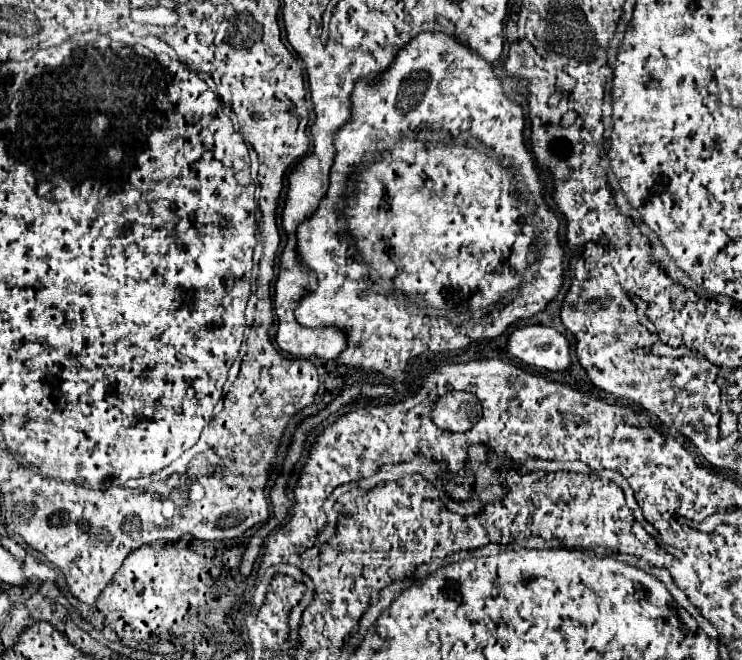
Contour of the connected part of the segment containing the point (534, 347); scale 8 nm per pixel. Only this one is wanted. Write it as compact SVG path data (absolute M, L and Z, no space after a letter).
M542 325L514 329L508 341L508 351L526 365L548 371L566 371L572 363L568 339L556 329Z

